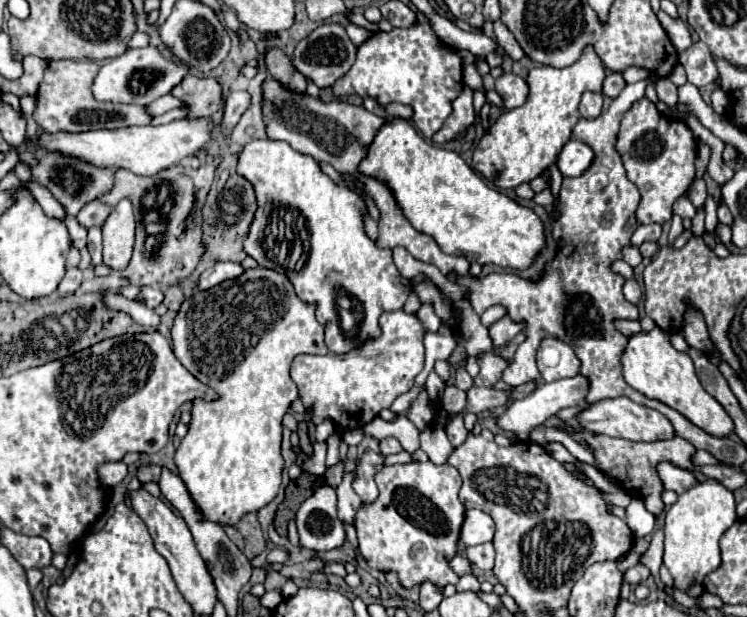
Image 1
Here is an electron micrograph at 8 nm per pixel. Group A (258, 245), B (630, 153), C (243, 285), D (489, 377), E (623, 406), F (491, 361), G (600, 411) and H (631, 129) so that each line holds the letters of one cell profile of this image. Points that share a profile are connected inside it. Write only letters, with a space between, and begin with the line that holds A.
A
B H
C
D F
E G

